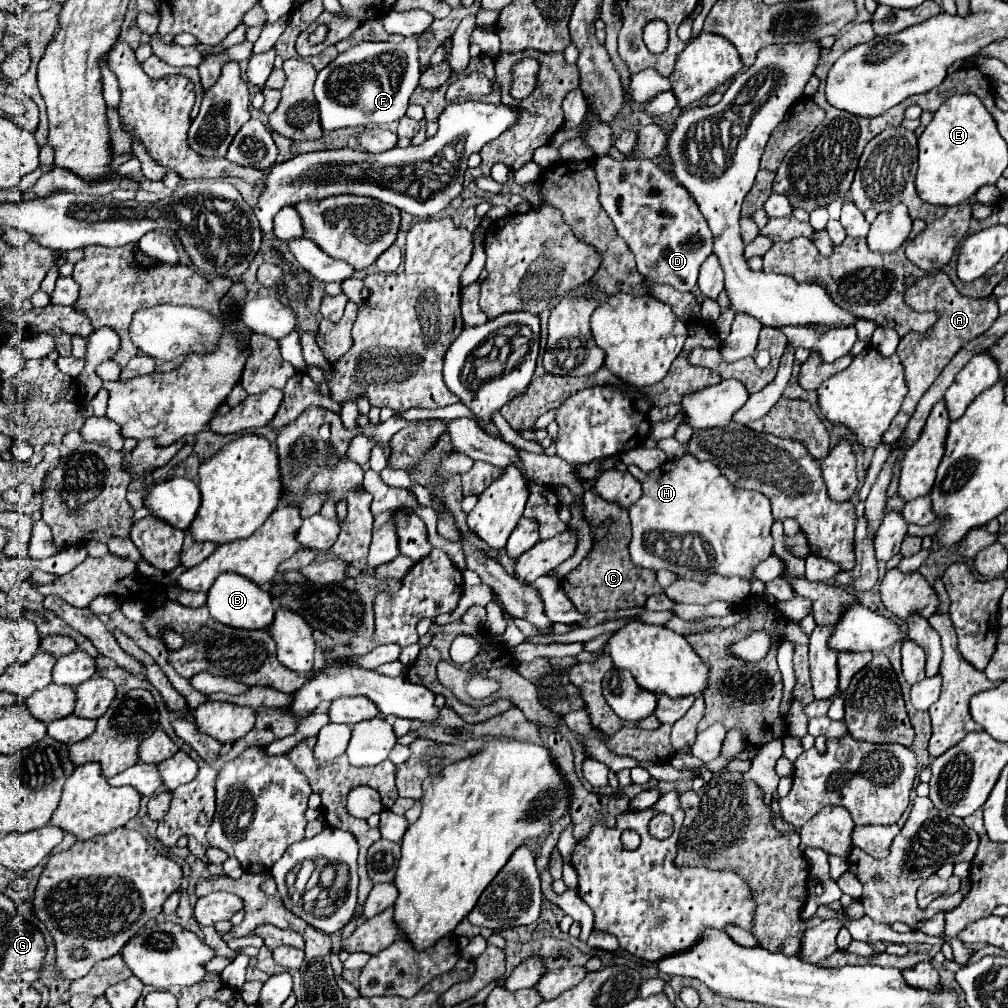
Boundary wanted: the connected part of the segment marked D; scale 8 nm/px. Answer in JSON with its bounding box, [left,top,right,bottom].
[595,156,713,292]

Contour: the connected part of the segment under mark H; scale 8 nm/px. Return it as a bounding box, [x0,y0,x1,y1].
[627,454,773,580]

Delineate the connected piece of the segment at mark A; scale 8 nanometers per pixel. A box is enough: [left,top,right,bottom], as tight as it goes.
[881,272,999,444]

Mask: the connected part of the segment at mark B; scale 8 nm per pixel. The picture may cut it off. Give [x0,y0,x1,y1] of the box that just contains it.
[207,574,275,630]

